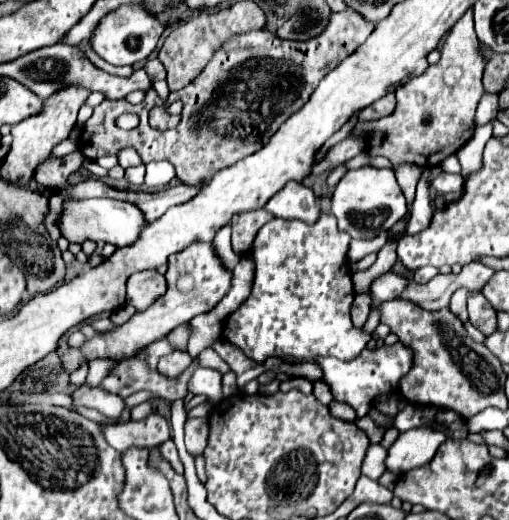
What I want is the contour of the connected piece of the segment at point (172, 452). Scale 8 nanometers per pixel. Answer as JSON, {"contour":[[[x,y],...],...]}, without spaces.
{"contour":[[[173,440],[163,442],[163,444],[159,446],[159,454],[161,454],[163,460],[167,460],[167,462],[173,466],[173,470],[175,470],[177,474],[183,474],[183,468],[181,468],[181,462],[179,462],[179,456],[177,456],[177,448],[175,448]]]}

